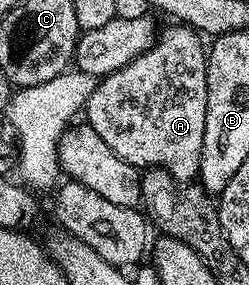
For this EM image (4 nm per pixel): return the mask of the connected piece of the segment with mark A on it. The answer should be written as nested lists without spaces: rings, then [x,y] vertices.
[[[169,23],[158,32],[153,45],[143,55],[121,69],[100,78],[97,90],[83,108],[84,120],[127,163],[137,170],[162,169],[177,181],[198,180],[199,159],[203,151],[203,123],[207,123],[207,49],[198,30],[188,25]]]

